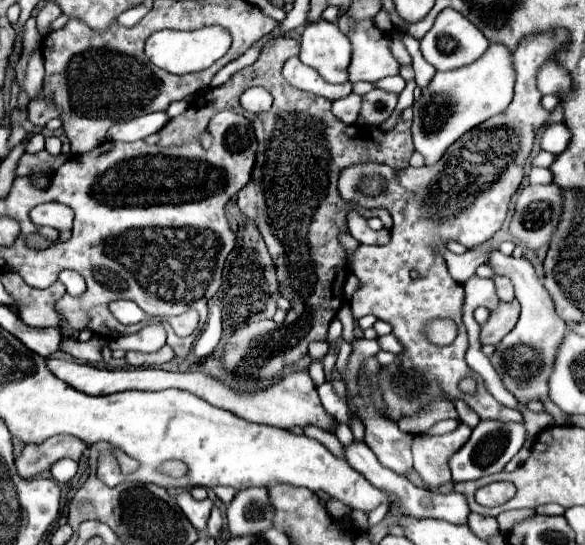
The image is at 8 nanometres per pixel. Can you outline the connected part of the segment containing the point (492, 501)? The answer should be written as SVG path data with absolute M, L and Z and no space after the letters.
M491 483L485 485L477 491L477 503L485 505L485 507L497 507L503 505L505 501L509 501L515 495L515 485L513 483Z

